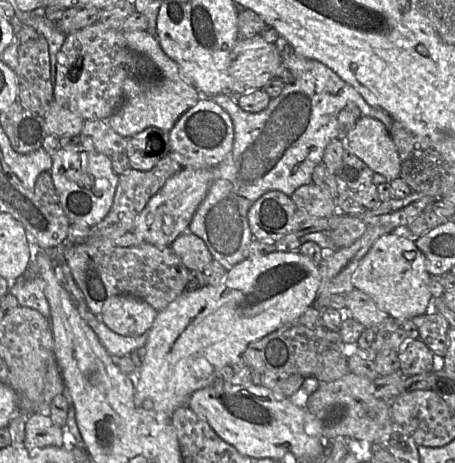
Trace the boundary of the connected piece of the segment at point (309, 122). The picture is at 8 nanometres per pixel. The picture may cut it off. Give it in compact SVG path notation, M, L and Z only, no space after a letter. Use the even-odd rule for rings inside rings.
M284 37L274 44L294 81L285 84L281 94L272 98L266 109L258 113L244 111L229 93L211 98L232 119L233 147L213 168L213 181L187 231L200 237L213 260L220 262L226 270L247 258L247 248L254 238L247 218L253 203L268 191L278 190L291 196L300 186L312 183L313 170L323 162L326 146L339 137L338 115L349 102L359 107L362 116L378 119L389 130L393 123L386 111L369 105L353 86L332 69L319 61L298 55Z

